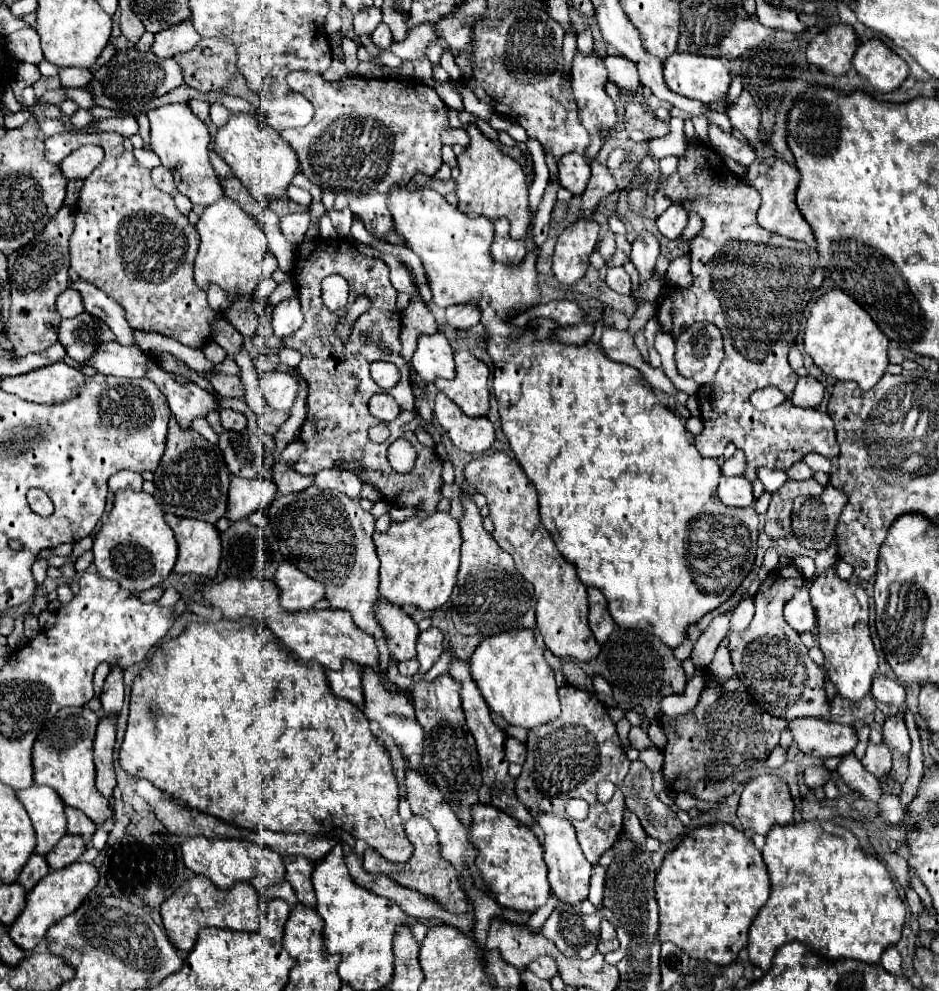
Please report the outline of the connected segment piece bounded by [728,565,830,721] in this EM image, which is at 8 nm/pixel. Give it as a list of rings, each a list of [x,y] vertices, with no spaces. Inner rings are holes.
[[[794,565],[774,569],[754,595],[756,615],[750,627],[742,633],[728,635],[728,651],[734,659],[734,671],[738,679],[746,685],[748,693],[758,701],[758,705],[766,709],[766,713],[782,717],[786,721],[798,717],[816,717],[826,721],[830,719],[830,701],[824,691],[824,673],[808,657],[806,645],[782,617],[786,601],[802,583],[804,577]],[[760,637],[770,639],[762,641]]]

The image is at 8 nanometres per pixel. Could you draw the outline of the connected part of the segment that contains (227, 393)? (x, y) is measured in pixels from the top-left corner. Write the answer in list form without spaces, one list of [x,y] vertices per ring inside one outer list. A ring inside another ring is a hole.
[[[212,373],[208,381],[214,387],[214,391],[218,391],[222,397],[244,397],[244,385],[238,375]]]

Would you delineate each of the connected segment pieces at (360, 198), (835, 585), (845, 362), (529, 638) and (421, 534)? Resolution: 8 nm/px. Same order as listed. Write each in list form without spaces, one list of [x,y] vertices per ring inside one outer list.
[[[294,71],[286,77],[286,81],[290,89],[300,91],[314,105],[314,119],[306,127],[286,129],[280,133],[296,151],[302,173],[320,189],[344,193],[348,197],[350,211],[364,223],[366,231],[374,239],[386,241],[384,237],[394,229],[386,205],[388,189],[392,185],[408,183],[416,171],[424,175],[434,175],[442,167],[440,133],[450,127],[444,101],[436,95],[432,87],[414,79],[348,77],[340,81],[326,81],[318,73]]]
[[[830,567],[826,573],[822,573],[814,585],[810,587],[810,597],[812,597],[812,605],[816,609],[818,615],[818,641],[820,641],[820,649],[824,653],[824,669],[828,673],[828,679],[834,683],[838,695],[842,695],[848,701],[862,701],[868,693],[870,693],[870,685],[872,679],[876,675],[878,669],[878,653],[874,649],[874,643],[870,639],[870,629],[868,629],[868,595],[862,589],[862,585],[856,583],[848,583],[842,581],[836,573],[834,567]]]
[[[840,289],[828,291],[812,307],[812,313],[810,313],[810,317],[806,321],[806,329],[804,329],[804,351],[812,357],[814,365],[818,369],[822,369],[826,375],[830,375],[838,381],[856,381],[862,391],[870,391],[870,387],[874,387],[880,381],[880,377],[884,375],[886,365],[888,365],[886,335],[880,333],[880,329],[874,325],[874,321],[862,307],[850,295],[842,293]]]
[[[528,629],[488,637],[476,647],[468,663],[472,679],[488,709],[502,715],[508,725],[524,729],[536,729],[548,721],[554,721],[560,713],[554,671],[544,661],[542,649],[536,647],[534,639],[534,631]]]
[[[450,513],[432,517],[410,517],[404,523],[392,523],[386,533],[374,533],[374,545],[380,559],[380,595],[394,605],[414,605],[420,611],[440,609],[454,585],[460,567],[460,525]]]

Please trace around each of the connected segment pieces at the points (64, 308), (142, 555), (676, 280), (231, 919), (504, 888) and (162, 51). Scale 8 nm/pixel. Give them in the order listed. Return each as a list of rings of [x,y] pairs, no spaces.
[[[66,289],[64,293],[60,293],[56,299],[56,311],[60,313],[60,317],[66,317],[66,319],[84,313],[84,305],[78,291]]]
[[[120,489],[114,495],[114,509],[94,537],[92,553],[100,577],[114,579],[128,591],[146,591],[170,575],[176,563],[176,539],[152,495]]]
[[[686,255],[676,257],[674,261],[670,261],[668,267],[668,281],[674,283],[680,289],[688,289],[692,285],[692,273],[690,273],[690,261]]]
[[[194,877],[180,885],[178,893],[162,903],[162,921],[164,929],[174,943],[176,949],[190,953],[198,931],[204,927],[218,927],[230,931],[256,931],[260,925],[260,907],[258,907],[258,893],[248,883],[236,883],[232,889],[222,891],[214,887],[206,877]]]
[[[474,805],[470,835],[472,845],[478,849],[474,865],[478,865],[478,871],[498,905],[532,913],[548,901],[550,885],[542,859],[544,851],[538,837],[526,825],[492,805]]]
[[[184,21],[180,25],[156,33],[150,51],[158,59],[170,59],[176,57],[178,53],[188,53],[190,49],[194,49],[194,45],[198,45],[200,39],[202,37],[194,31],[192,21]]]

